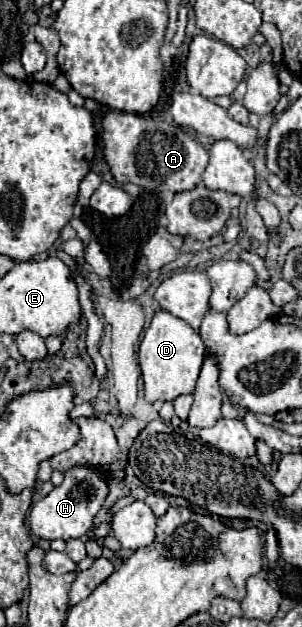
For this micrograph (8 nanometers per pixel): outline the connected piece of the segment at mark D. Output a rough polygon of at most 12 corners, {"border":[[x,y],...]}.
{"border":[[160,309],[138,349],[146,401],[192,393],[198,331]]}

